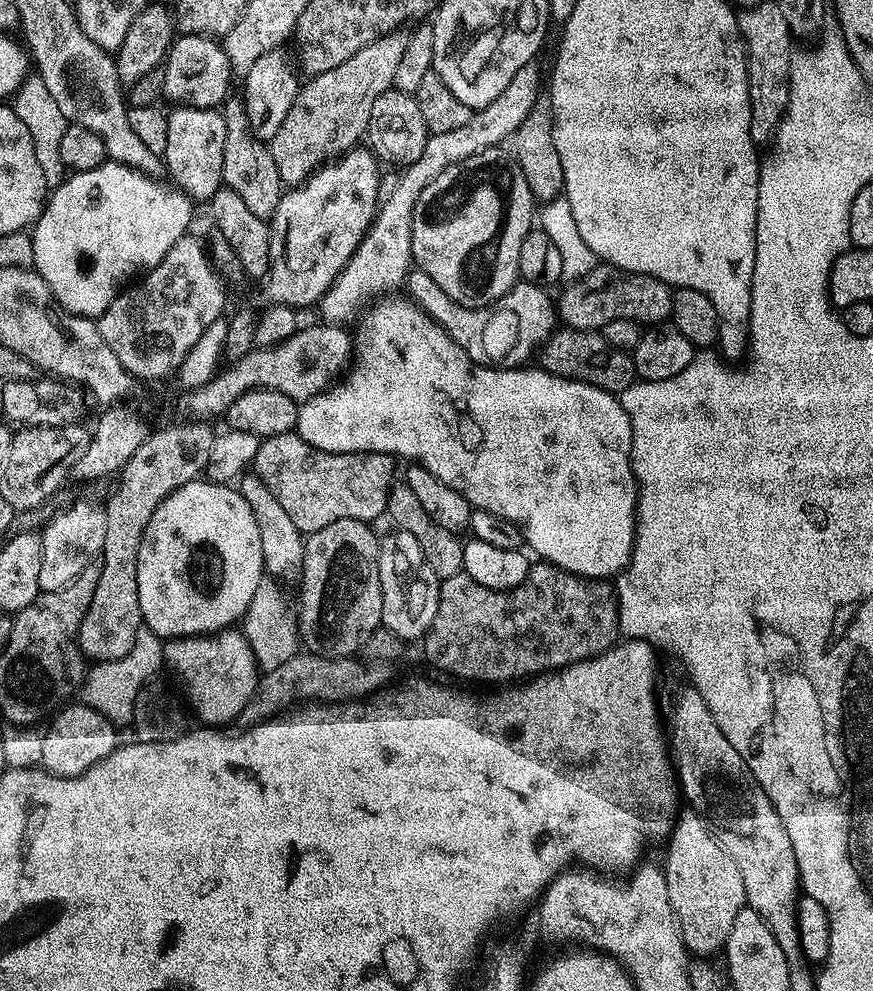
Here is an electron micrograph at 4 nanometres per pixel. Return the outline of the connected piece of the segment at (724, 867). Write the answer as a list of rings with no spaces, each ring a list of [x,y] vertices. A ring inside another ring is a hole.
[[[681,811],[666,837],[666,843],[668,849],[664,852],[664,860],[662,859],[662,871],[666,878],[670,906],[680,923],[684,944],[693,957],[712,958],[715,952],[717,955],[723,949],[734,926],[734,918],[738,918],[738,914],[746,907],[746,886],[742,886],[742,874],[730,854],[726,854],[726,850],[716,844],[707,824],[697,812]]]

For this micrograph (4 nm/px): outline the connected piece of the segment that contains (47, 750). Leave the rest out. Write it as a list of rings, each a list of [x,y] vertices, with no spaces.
[[[72,702],[61,707],[51,717],[48,726],[48,732],[42,735],[42,754],[38,760],[45,772],[52,772],[56,776],[80,776],[102,762],[118,746],[117,729],[112,721],[83,702]]]

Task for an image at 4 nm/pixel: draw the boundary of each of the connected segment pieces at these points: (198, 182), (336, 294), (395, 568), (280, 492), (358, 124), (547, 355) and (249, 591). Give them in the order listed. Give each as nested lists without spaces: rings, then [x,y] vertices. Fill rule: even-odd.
[[[176,106],[168,112],[166,150],[162,157],[166,176],[189,200],[211,201],[212,195],[224,184],[222,158],[225,150],[226,122],[223,111]]]
[[[533,62],[522,66],[522,70],[514,74],[510,86],[506,86],[506,90],[502,90],[502,94],[498,94],[494,102],[473,111],[470,122],[466,122],[466,126],[461,126],[458,130],[446,130],[446,134],[434,132],[429,135],[421,156],[414,158],[414,162],[407,165],[397,175],[394,190],[390,190],[383,197],[364,240],[346,262],[344,269],[338,273],[328,291],[319,299],[319,319],[323,323],[337,326],[348,326],[348,323],[351,325],[361,315],[365,306],[371,305],[381,294],[399,289],[396,287],[399,284],[401,287],[405,283],[414,264],[412,219],[414,218],[414,206],[418,202],[418,194],[422,194],[422,190],[426,190],[426,186],[430,186],[430,182],[434,182],[434,178],[438,178],[438,174],[442,174],[446,166],[454,166],[454,162],[462,162],[462,158],[470,158],[482,150],[501,147],[505,143],[503,140],[508,142],[513,139],[542,93],[538,65],[539,63]]]
[[[392,530],[388,537],[385,535],[380,541],[378,574],[382,586],[383,627],[389,628],[395,636],[406,642],[419,641],[428,633],[428,627],[434,622],[434,614],[438,614],[441,577],[436,576],[434,570],[430,570],[430,566],[422,554],[422,546],[418,546],[418,538],[414,538],[414,534],[406,534],[399,530]]]
[[[295,431],[266,436],[254,461],[255,475],[276,496],[302,534],[311,534],[342,518],[373,522],[385,515],[388,489],[394,483],[397,461],[382,452],[334,454],[311,448]]]
[[[403,31],[388,32],[370,42],[370,46],[362,46],[362,50],[346,58],[342,66],[315,73],[309,79],[312,81],[301,87],[294,106],[270,141],[281,185],[302,184],[317,168],[357,147],[365,139],[370,110],[374,110],[374,102],[392,88],[394,73],[406,51],[407,42],[408,36]]]
[[[565,326],[553,331],[538,349],[538,364],[545,372],[567,380],[577,380],[613,394],[625,392],[637,379],[631,355],[623,348],[610,346],[610,342],[606,342],[599,331],[584,331]]]
[[[197,478],[186,482],[186,486],[178,486],[178,490],[171,492],[160,503],[158,510],[154,510],[144,531],[142,546],[138,550],[138,602],[140,603],[140,618],[143,627],[148,628],[155,636],[164,640],[176,640],[179,636],[206,636],[209,632],[222,632],[245,619],[251,600],[265,576],[262,538],[258,534],[258,522],[254,522],[254,514],[244,495],[235,487],[228,484],[216,484],[207,478]]]

